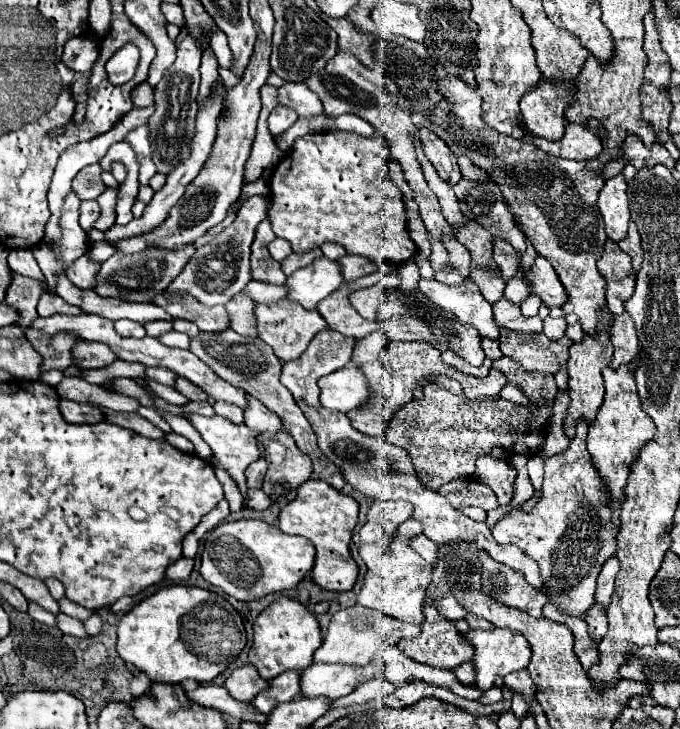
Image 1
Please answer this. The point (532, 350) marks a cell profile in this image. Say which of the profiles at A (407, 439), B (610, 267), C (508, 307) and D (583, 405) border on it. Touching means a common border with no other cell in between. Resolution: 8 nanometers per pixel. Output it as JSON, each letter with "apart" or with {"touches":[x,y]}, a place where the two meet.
{"A":{"touches":[524,366]},"B":"apart","C":{"touches":[521,331]},"D":{"touches":[569,354]}}

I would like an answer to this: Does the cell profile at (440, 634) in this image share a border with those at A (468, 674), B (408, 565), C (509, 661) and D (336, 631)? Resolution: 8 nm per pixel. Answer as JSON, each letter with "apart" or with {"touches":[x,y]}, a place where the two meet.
{"A":{"touches":[461,663]},"B":{"touches":[423,614]},"C":{"touches":[472,645]},"D":{"touches":[411,637]}}

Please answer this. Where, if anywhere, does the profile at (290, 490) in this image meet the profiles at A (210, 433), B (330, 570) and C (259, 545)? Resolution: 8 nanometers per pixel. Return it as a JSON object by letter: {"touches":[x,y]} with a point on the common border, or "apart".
{"A":{"touches":[259,445]},"B":{"touches":[296,492]},"C":"apart"}

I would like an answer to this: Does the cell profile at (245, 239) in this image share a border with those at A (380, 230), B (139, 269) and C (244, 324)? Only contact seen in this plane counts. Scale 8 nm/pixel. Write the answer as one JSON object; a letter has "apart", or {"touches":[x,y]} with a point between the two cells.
{"A":{"touches":[269,204]},"B":{"touches":[182,268]},"C":{"touches":[233,295]}}

